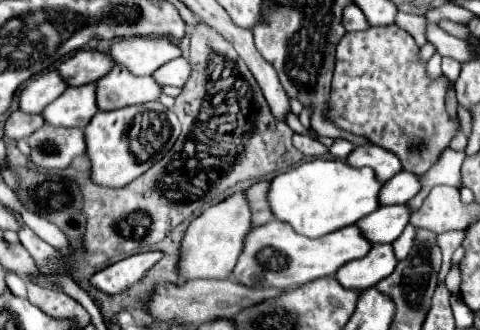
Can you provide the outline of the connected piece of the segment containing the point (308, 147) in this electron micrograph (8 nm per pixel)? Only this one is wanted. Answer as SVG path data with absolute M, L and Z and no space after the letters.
M295 134L293 136L293 146L303 152L305 156L325 156L329 150L327 146L323 146L321 142L309 138L309 136L303 136L303 134Z

